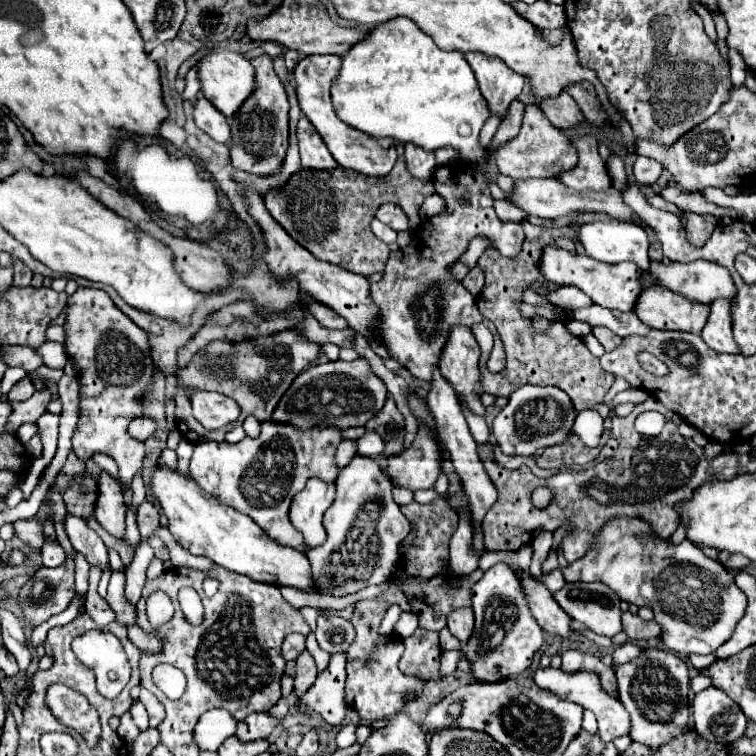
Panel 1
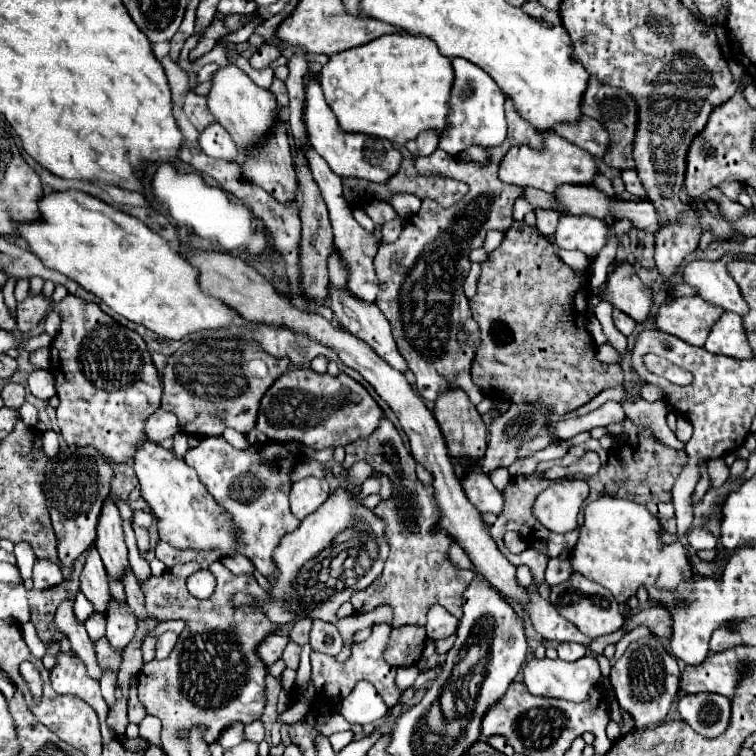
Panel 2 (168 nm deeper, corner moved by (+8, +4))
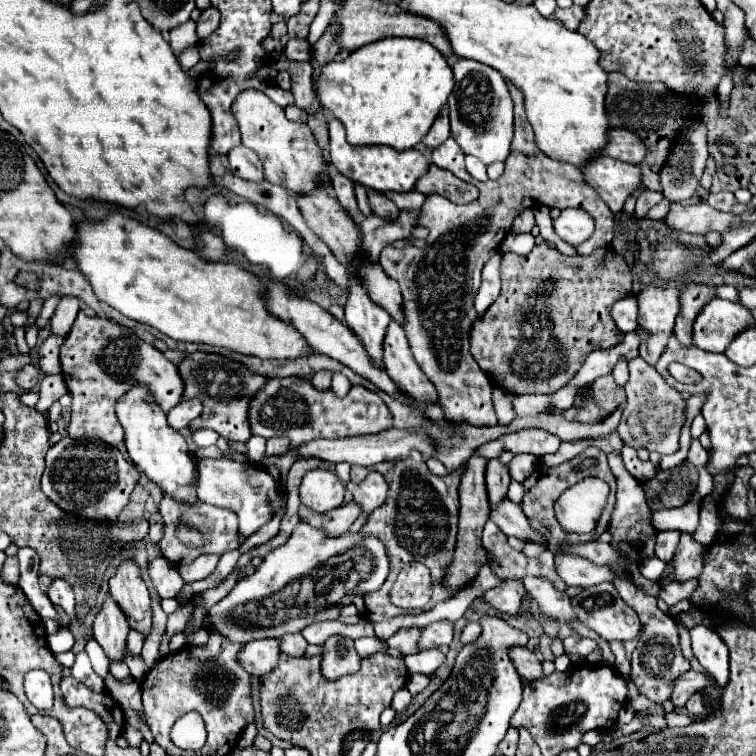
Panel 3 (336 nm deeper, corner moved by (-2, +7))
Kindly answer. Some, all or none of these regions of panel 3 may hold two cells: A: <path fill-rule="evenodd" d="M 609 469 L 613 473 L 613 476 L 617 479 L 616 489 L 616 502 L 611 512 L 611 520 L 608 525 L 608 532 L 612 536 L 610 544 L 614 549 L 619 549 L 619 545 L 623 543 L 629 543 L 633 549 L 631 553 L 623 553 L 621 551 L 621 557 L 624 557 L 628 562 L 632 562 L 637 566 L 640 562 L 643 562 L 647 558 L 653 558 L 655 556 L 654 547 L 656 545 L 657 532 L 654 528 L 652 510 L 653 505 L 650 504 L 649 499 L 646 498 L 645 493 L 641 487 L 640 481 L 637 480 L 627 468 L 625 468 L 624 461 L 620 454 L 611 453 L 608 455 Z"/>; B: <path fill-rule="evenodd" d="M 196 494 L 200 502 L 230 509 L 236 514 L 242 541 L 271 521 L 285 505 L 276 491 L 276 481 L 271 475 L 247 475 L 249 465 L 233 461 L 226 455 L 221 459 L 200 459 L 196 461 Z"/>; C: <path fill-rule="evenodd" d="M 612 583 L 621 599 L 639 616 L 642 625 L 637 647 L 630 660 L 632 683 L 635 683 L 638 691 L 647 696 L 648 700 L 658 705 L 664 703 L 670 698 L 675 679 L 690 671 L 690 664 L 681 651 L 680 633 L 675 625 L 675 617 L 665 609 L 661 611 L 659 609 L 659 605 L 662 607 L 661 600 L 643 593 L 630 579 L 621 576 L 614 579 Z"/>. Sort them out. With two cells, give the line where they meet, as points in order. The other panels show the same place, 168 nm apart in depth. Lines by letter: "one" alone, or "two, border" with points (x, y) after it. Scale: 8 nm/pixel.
A: one
B: one
C: one

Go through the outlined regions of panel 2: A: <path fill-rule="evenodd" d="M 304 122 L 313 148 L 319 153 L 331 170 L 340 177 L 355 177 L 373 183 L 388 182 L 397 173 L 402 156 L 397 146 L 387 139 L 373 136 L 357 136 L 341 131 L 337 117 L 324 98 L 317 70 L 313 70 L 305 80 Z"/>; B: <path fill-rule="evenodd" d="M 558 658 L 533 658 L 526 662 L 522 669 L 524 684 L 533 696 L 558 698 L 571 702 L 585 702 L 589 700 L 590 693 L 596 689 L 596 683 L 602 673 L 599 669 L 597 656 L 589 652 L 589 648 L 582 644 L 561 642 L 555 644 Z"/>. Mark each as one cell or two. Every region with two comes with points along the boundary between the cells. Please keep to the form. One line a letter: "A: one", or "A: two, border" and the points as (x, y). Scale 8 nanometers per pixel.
A: one
B: two, border (589, 653), (573, 661), (558, 658)

